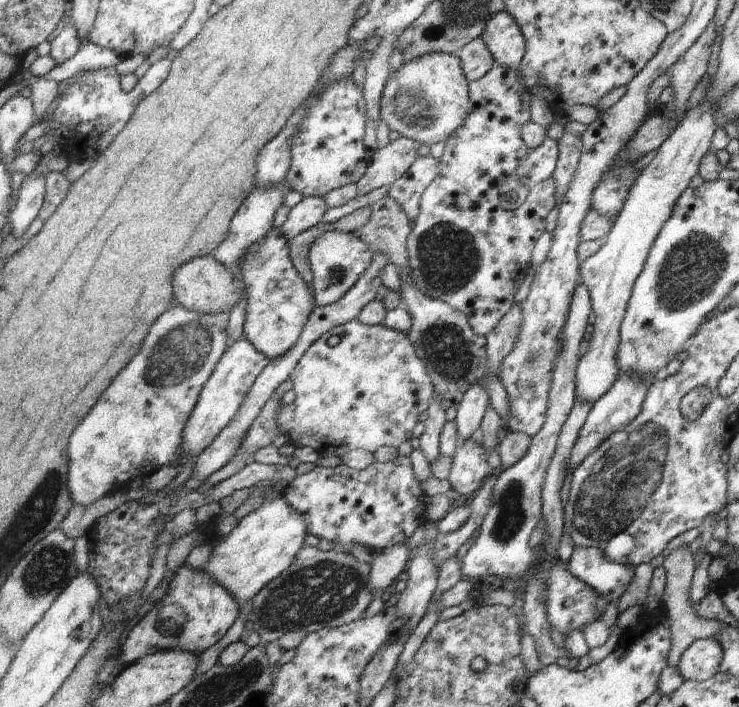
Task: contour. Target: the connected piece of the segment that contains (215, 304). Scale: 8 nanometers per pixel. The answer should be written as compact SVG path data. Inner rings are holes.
M212 254L189 260L183 264L173 278L173 292L175 298L185 308L201 314L221 314L237 305L241 298L245 298L244 285L227 270L223 262L219 262Z

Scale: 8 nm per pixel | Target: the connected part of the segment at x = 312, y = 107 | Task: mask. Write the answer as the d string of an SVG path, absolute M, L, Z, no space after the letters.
M349 77L329 84L321 96L311 96L306 102L309 112L293 138L293 160L286 176L289 188L309 197L325 196L351 182L357 184L365 176L372 157L364 141L368 118L364 89Z

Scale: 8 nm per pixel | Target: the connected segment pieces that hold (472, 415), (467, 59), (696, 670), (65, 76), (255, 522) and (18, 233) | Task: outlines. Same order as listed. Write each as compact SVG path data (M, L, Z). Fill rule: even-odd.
M474 384L468 394L464 395L454 420L461 436L461 445L479 434L489 404L492 404L490 396L481 384Z
M483 38L472 40L455 54L463 64L465 76L470 81L481 80L495 68L496 57L489 50Z
M713 638L694 640L681 654L677 670L684 681L701 682L717 673L721 646Z
M84 44L77 56L70 58L65 64L58 64L45 78L51 78L55 82L65 82L81 72L115 68L123 62L124 57L119 56L115 50L111 50L98 44Z
M281 495L244 516L227 537L213 545L205 571L235 600L249 602L295 562L305 547L307 534L309 528L304 516Z
M33 172L25 176L18 190L14 209L10 212L12 234L16 239L23 238L39 216L45 198L45 175L35 175Z

